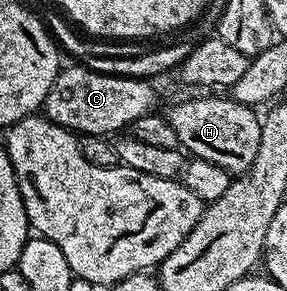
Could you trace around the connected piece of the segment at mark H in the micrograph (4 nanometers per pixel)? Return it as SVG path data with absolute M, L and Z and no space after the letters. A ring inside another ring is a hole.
M199 94L196 100L183 100L165 112L169 126L179 139L179 148L186 150L197 160L213 162L213 166L221 166L232 174L242 174L253 166L253 158L257 158L257 146L261 143L261 120L256 109L249 104L237 102L227 94Z

